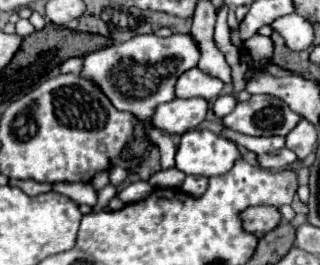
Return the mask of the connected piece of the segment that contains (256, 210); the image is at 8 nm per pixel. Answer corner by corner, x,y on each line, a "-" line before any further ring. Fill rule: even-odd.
254,206
254,208
248,208
242,212
242,220
244,220
244,228
248,232
264,234
280,224
282,214
274,206

